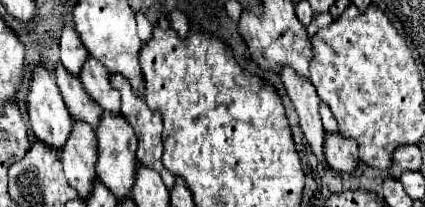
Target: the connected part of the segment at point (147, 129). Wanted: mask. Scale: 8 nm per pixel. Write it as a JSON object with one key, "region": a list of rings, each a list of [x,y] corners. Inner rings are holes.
{"region":[[[121,74],[109,76],[111,86],[121,92],[121,112],[129,118],[137,136],[137,160],[153,170],[157,170],[167,188],[175,184],[175,174],[169,172],[161,162],[161,114],[151,110],[143,96],[137,96]]]}

